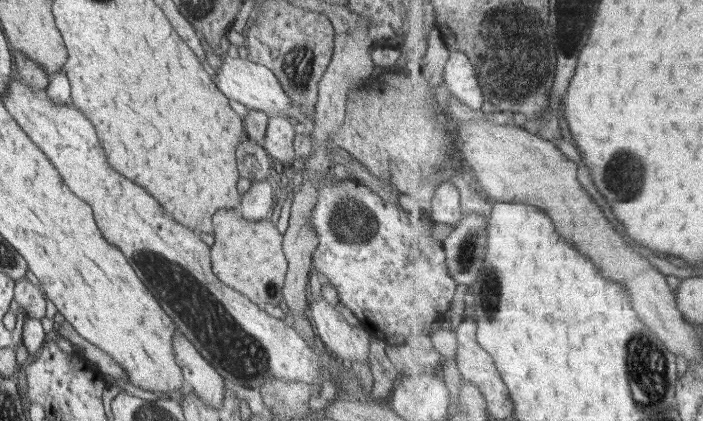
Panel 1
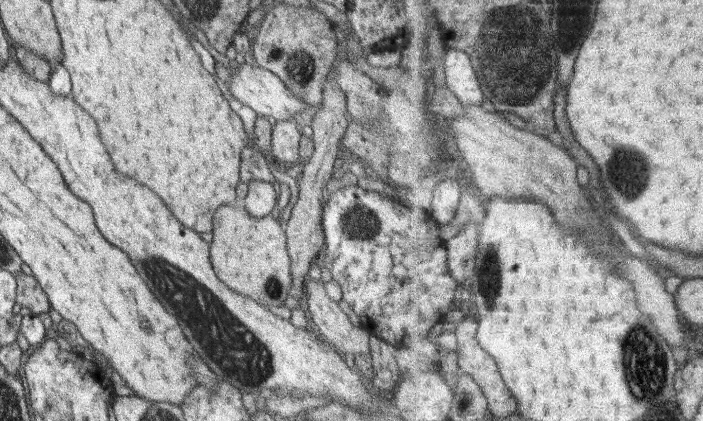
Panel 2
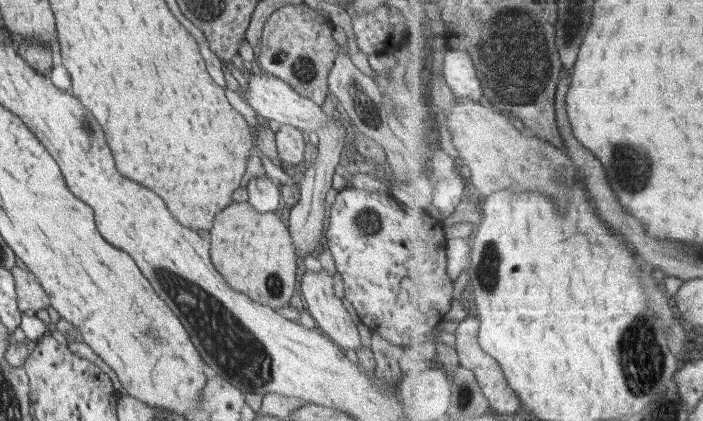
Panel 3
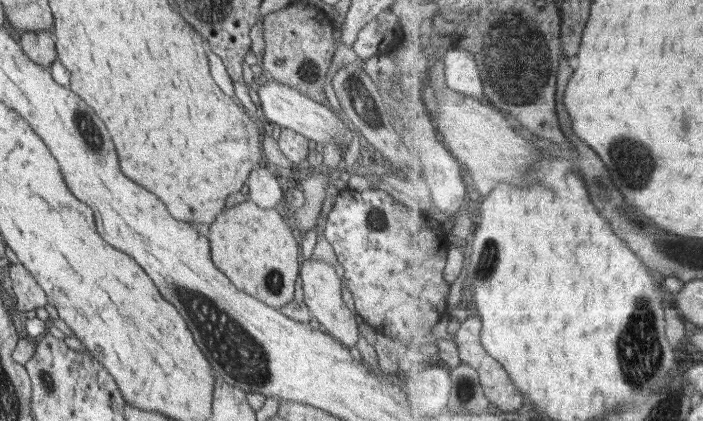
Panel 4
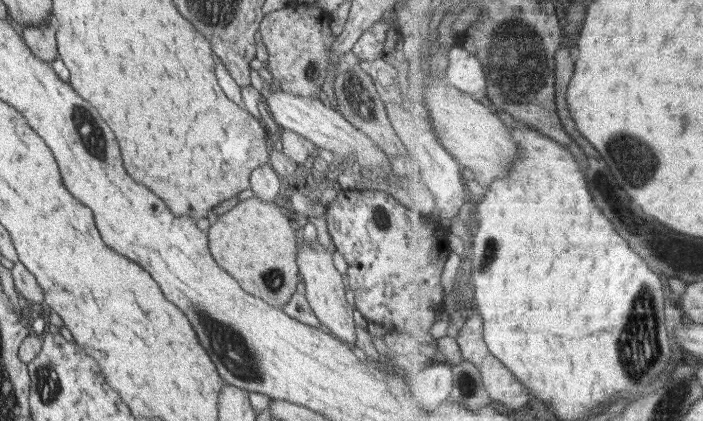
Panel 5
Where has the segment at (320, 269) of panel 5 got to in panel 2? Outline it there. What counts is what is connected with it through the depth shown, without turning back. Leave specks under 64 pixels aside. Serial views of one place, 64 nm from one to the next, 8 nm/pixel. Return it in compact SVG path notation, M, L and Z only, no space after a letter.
M308 277L305 295L308 298L308 312L312 322L318 326L319 334L342 356L369 355L370 344L375 340L368 330L362 330L350 322L339 302L332 301L326 294L325 283Z

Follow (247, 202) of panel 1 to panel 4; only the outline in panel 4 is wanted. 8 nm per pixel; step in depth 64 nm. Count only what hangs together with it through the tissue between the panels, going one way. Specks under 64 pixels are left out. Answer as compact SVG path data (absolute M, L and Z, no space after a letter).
M256 166L247 178L250 200L262 208L282 208L283 191L268 166Z

